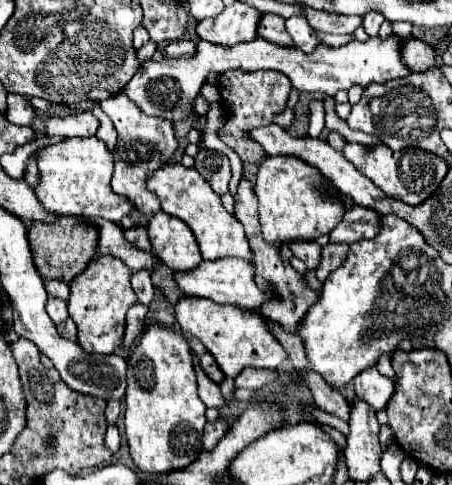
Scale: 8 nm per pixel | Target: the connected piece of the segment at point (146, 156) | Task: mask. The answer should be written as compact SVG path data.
M124 92L102 100L100 106L102 106L104 114L114 122L116 132L118 132L118 144L116 144L116 150L114 150L116 170L114 170L114 176L112 176L112 190L116 194L128 198L130 204L140 214L152 216L160 210L160 202L152 192L148 192L144 182L146 182L148 172L152 168L168 162L170 156L174 154L174 150L178 148L178 142L176 142L174 130L172 130L172 122L164 122L160 118L140 114L136 104L132 104Z

